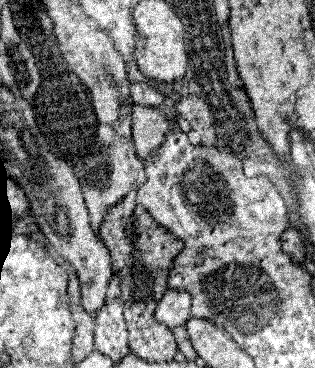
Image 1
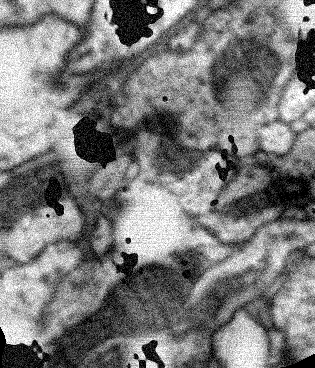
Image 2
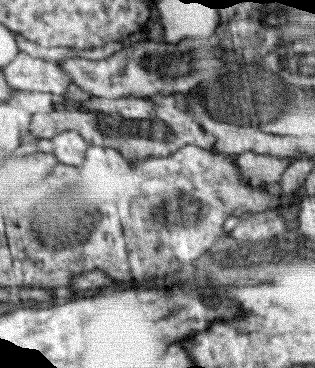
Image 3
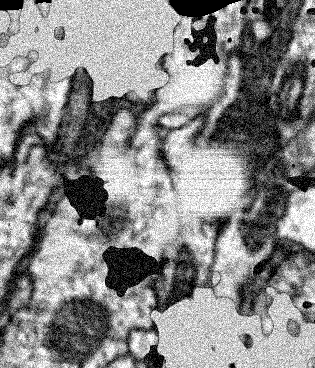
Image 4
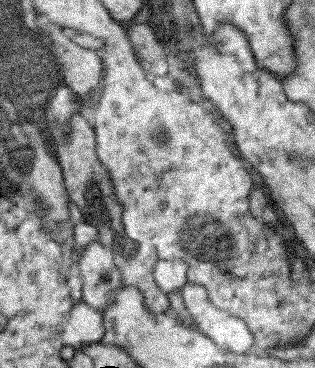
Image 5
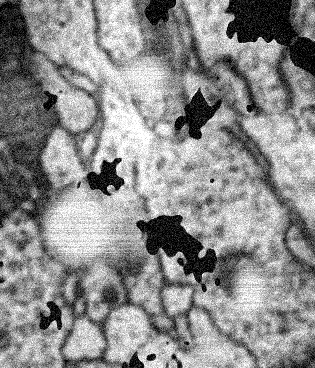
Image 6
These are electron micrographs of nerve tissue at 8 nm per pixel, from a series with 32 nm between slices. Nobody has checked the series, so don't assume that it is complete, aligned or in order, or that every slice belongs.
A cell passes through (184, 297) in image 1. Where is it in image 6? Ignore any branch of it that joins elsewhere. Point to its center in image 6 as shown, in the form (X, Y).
(177, 300)

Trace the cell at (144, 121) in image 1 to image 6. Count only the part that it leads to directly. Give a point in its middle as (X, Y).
(77, 110)

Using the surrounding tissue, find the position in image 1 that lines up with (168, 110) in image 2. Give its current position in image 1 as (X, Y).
(227, 213)

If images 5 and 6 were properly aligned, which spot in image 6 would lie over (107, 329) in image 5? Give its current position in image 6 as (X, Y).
(111, 349)

